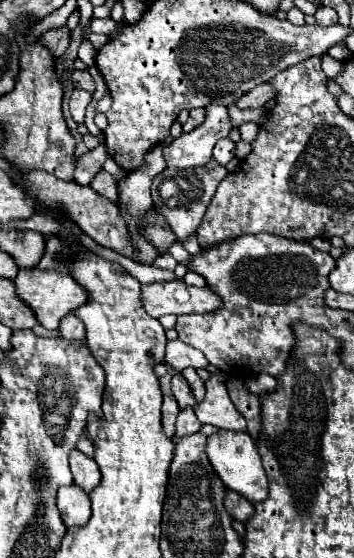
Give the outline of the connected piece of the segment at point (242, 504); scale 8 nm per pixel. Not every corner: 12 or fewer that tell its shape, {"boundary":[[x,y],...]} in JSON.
{"boundary":[[226,490],[224,506],[234,520],[248,522],[254,506],[234,490]]}

